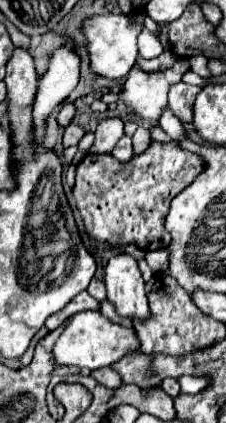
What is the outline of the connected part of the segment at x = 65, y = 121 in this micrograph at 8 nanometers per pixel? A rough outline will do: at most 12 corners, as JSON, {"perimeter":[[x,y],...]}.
{"perimeter":[[73,103],[63,105],[57,121],[61,127],[73,121],[77,109],[73,109]]}

